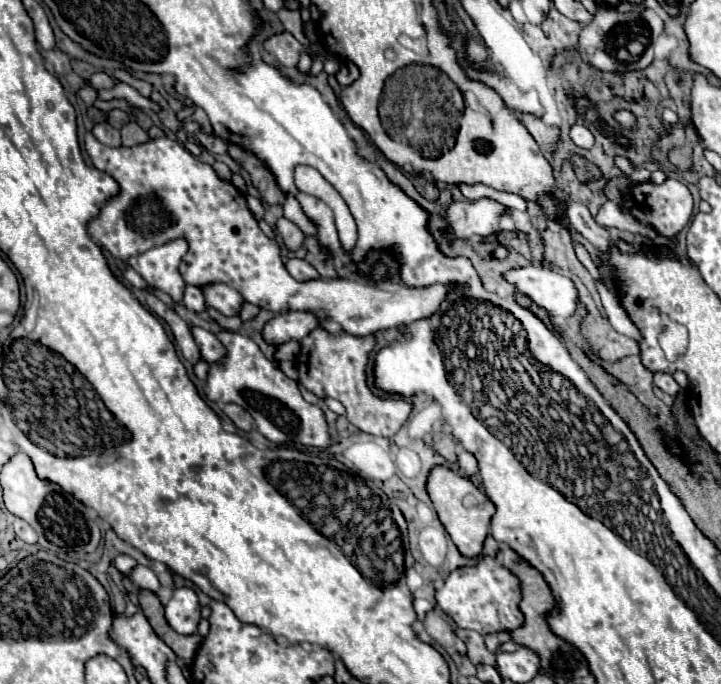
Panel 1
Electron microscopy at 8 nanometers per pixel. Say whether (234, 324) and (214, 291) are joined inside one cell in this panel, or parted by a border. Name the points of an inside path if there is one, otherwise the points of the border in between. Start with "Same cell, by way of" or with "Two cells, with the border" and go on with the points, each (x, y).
Two cells, with the border (207, 310), (214, 309), (224, 314), (224, 316), (229, 317), (239, 316)

